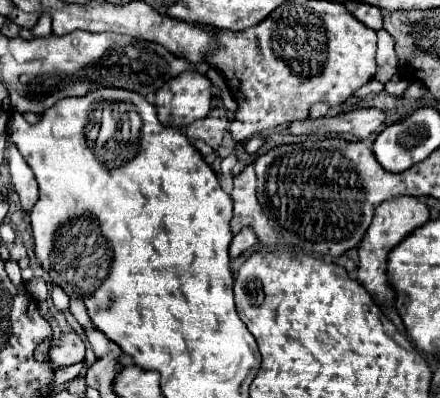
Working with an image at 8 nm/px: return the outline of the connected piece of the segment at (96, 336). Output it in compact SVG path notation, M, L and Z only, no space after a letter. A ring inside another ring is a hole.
M87 329L85 333L87 333L87 339L89 339L95 355L103 357L107 353L107 349L109 349L109 339L101 331L97 331L97 329Z

